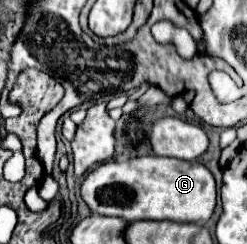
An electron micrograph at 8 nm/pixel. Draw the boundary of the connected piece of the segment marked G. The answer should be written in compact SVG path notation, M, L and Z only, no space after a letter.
M156 155L130 161L106 161L84 175L80 197L92 213L120 217L124 221L170 219L178 223L206 223L216 207L216 183L200 163L164 159Z

